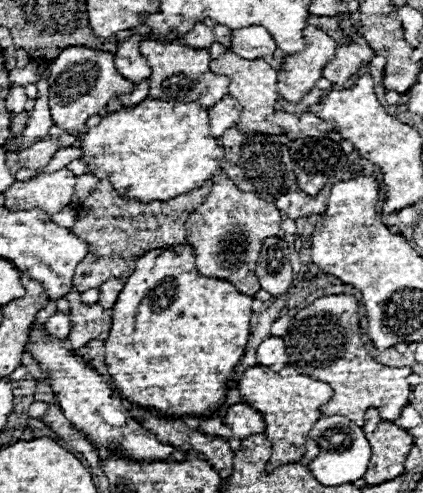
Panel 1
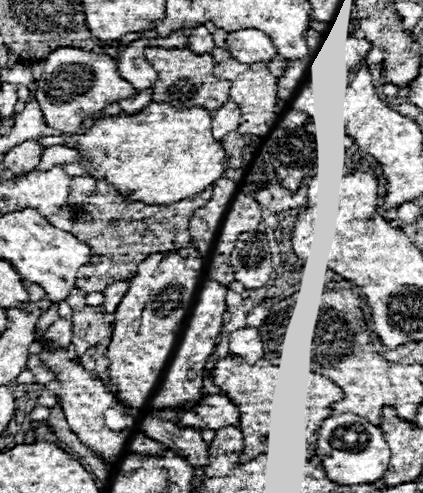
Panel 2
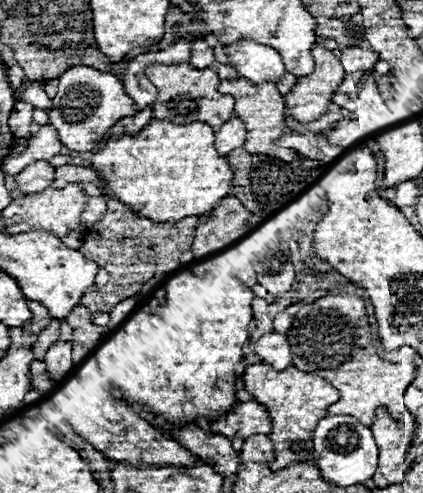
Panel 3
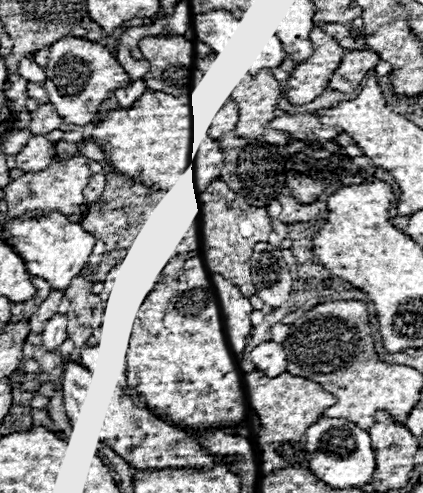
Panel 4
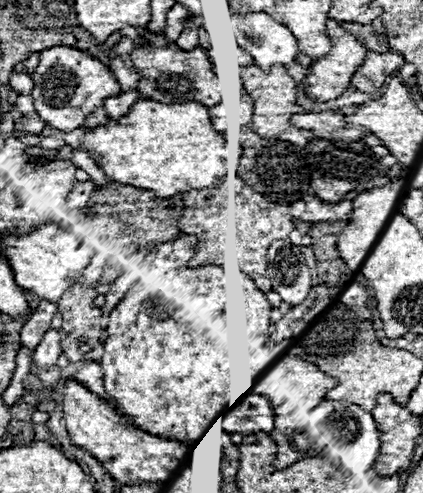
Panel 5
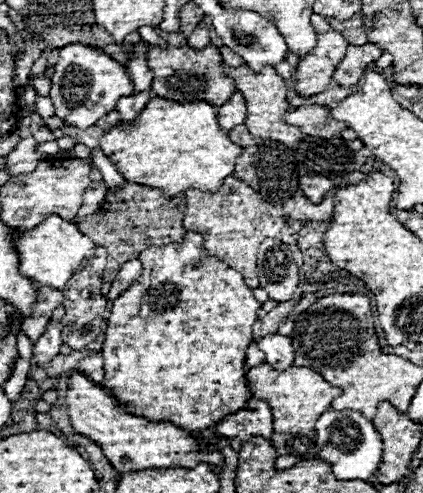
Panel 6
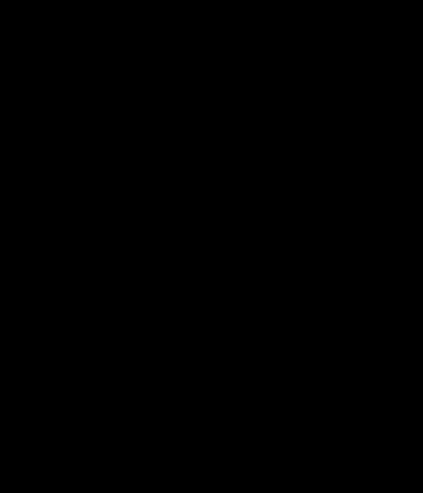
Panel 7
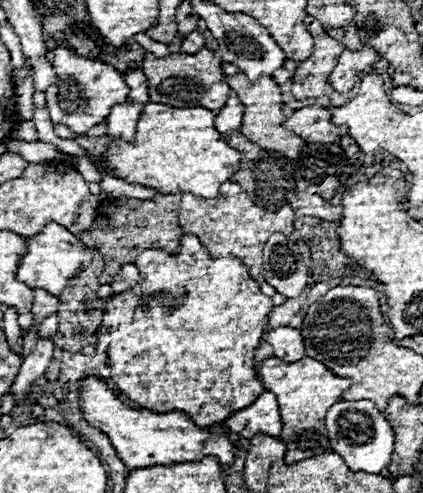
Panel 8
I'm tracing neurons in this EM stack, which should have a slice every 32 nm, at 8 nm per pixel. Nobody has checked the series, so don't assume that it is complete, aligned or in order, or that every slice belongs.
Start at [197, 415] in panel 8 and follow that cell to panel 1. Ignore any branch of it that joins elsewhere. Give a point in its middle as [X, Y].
[175, 338]

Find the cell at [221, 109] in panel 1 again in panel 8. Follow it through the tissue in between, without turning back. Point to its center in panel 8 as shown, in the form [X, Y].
[230, 118]

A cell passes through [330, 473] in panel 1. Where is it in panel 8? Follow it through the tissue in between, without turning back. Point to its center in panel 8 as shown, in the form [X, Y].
[359, 432]

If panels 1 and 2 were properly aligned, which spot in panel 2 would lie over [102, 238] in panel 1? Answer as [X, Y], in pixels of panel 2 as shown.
[101, 242]

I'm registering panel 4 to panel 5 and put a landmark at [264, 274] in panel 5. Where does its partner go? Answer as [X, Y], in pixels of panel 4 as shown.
[248, 278]

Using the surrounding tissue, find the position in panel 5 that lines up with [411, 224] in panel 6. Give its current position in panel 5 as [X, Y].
[411, 211]

